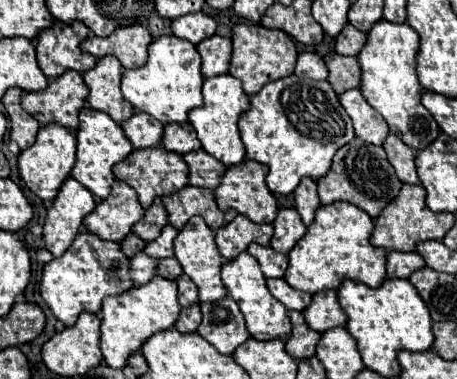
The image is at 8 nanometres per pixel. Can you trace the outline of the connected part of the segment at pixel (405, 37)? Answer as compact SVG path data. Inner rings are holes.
M381 19L367 33L367 43L359 51L361 93L367 103L387 121L389 131L403 139L411 149L423 149L439 135L439 125L421 103L421 85L415 75L415 51L419 35L407 23L391 23Z

